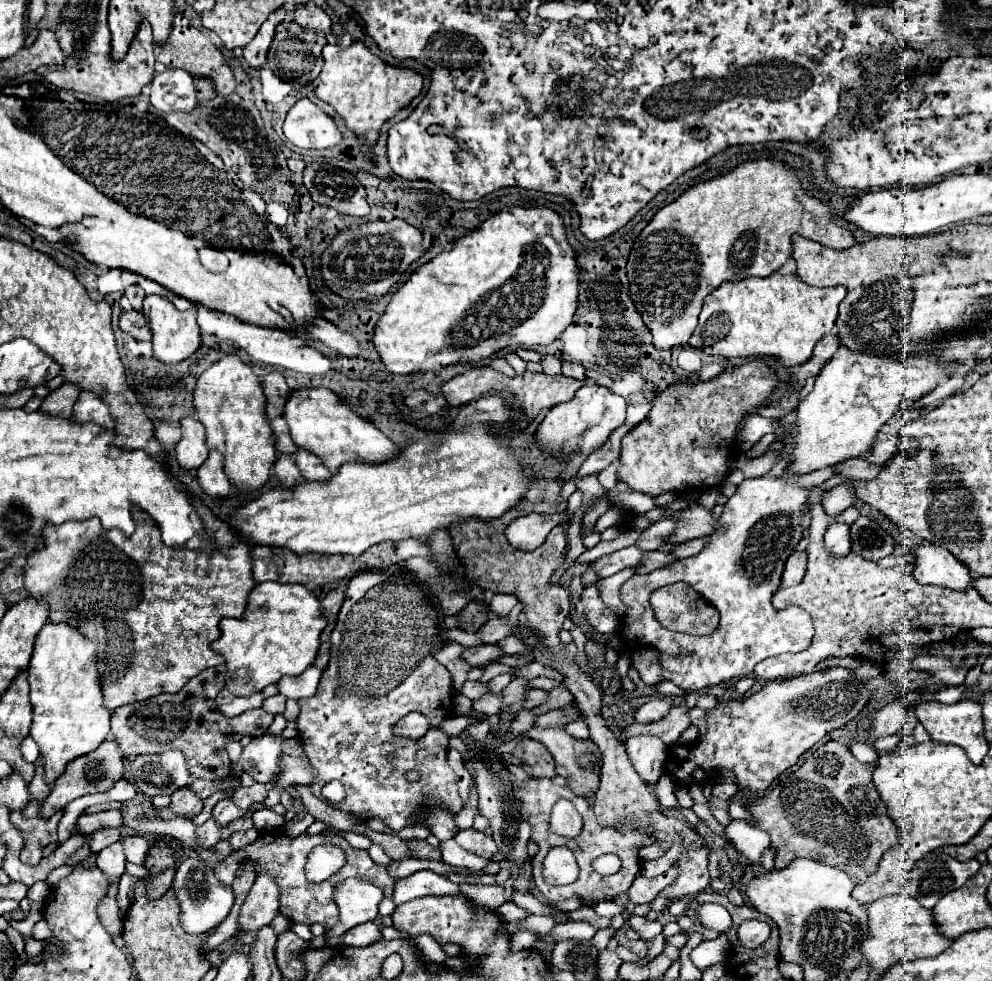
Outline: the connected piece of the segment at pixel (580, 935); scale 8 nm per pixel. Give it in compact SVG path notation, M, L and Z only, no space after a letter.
M565 921L555 925L553 929L553 939L591 939L597 933L597 929L589 921Z

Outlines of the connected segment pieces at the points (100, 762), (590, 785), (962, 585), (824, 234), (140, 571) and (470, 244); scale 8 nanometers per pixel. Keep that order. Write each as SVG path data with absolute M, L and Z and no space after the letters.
M107 739L95 751L73 759L67 765L65 773L55 781L49 797L43 801L41 817L51 817L53 813L65 809L65 805L71 803L77 797L83 797L83 795L89 795L89 793L109 791L123 777L123 759L125 759L125 755L121 755L121 749L117 747L117 741L113 741L113 739Z
M531 727L529 731L525 731L521 735L523 739L533 739L533 741L539 741L543 743L549 753L553 755L555 763L557 763L557 771L561 773L561 777L571 777L573 781L569 781L569 789L577 795L583 795L583 797L593 797L593 793L597 791L599 787L599 769L601 769L601 751L597 749L597 745L591 741L591 739L583 739L583 757L577 753L575 745L577 745L577 739L571 737L565 729L561 727Z
M921 545L913 551L915 555L915 579L923 585L949 587L953 591L965 591L973 587L975 575L945 547Z
M777 159L743 161L735 169L721 173L709 181L689 187L679 199L655 213L649 225L639 233L629 261L627 279L631 283L631 299L637 305L645 325L653 333L657 349L687 345L689 335L697 327L703 299L723 281L739 281L751 275L771 275L791 257L791 235L801 233L807 239L833 249L847 249L855 243L853 233L839 223L833 207L821 199L807 195L801 187L797 169Z
M199 499L195 501L195 507L207 531L215 539L215 545L221 547L219 553L167 549L155 521L149 519L145 511L135 509L133 521L137 523L137 529L133 537L127 537L121 531L107 531L97 519L65 521L61 525L49 523L41 533L45 547L27 559L25 585L33 597L47 599L49 621L67 621L81 629L87 639L101 645L99 675L105 707L111 711L161 693L177 693L189 679L197 677L207 667L221 665L223 657L211 651L211 643L219 637L219 621L223 617L241 619L247 609L247 597L255 587L255 579L251 575L251 547L229 529L227 523L215 519L215 514Z
M509 205L509 207L503 207L499 213L491 215L489 219L485 219L477 229L473 229L467 235L463 235L461 239L457 239L449 251L443 251L437 257L433 257L429 263L417 267L417 271L411 273L411 277L403 283L403 287L397 293L393 293L391 303L387 305L383 317L377 321L373 341L375 341L375 347L381 355L381 361L385 363L387 371L391 371L391 373L437 371L439 367L445 367L445 365L451 365L451 363L467 363L467 361L477 363L477 361L493 355L499 349L505 349L505 347L517 349L517 347L535 347L535 345L553 343L573 323L573 315L579 307L577 291L579 291L577 255L575 255L573 247L567 241L567 231L565 231L563 219L553 209L547 209L547 207Z

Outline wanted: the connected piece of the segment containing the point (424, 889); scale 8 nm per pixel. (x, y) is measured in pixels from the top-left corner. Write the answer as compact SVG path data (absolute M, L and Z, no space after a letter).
M417 871L397 881L393 901L399 905L425 895L461 895L461 891L459 885L451 883L445 875L439 875L435 871Z

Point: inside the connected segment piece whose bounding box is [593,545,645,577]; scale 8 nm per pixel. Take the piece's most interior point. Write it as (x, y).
(630, 556)

